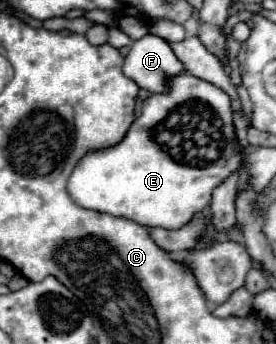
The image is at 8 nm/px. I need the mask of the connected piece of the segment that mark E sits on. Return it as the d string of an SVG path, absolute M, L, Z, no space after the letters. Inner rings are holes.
M187 72L167 78L165 86L167 92L149 94L143 100L141 116L135 118L121 142L109 148L91 150L77 162L67 190L79 206L121 216L141 226L179 228L211 202L211 192L219 182L241 168L241 150L235 136L229 96L211 82Z

